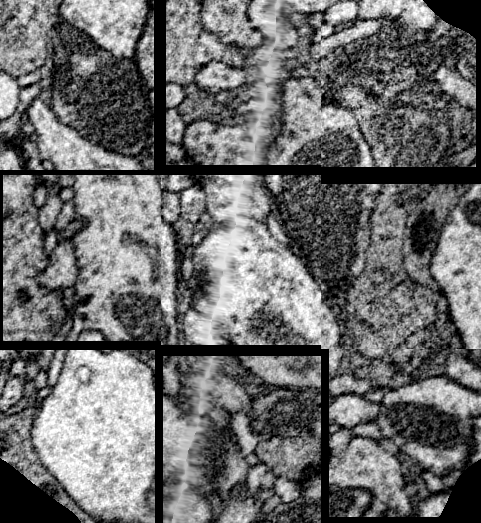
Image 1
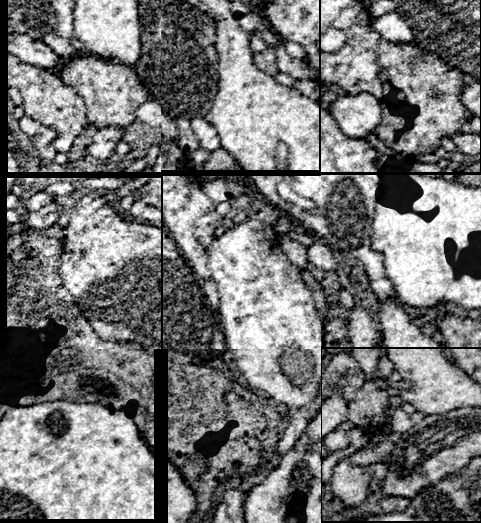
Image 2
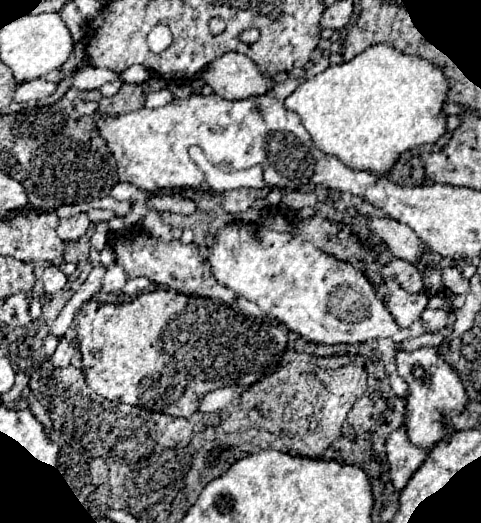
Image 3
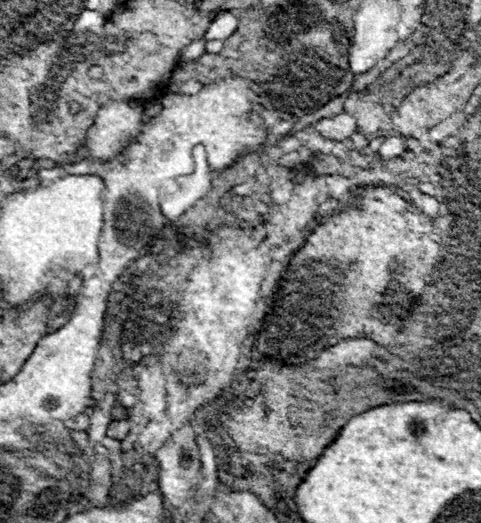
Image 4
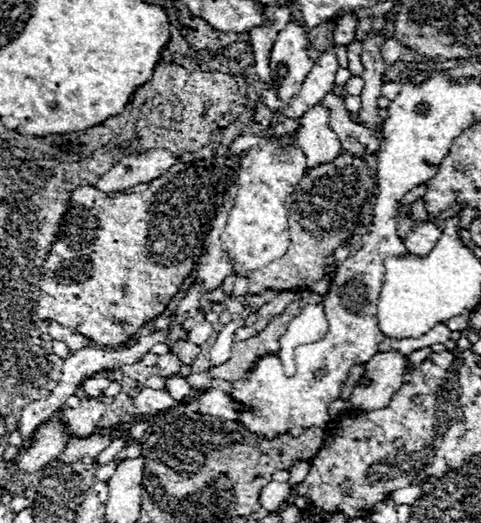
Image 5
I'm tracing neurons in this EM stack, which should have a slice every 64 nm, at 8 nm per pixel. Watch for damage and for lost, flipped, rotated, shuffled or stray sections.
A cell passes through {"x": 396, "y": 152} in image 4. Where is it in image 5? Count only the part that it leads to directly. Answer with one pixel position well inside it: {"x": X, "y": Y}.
{"x": 93, "y": 386}

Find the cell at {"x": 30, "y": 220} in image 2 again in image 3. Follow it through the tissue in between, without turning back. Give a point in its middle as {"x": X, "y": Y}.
{"x": 62, "y": 358}

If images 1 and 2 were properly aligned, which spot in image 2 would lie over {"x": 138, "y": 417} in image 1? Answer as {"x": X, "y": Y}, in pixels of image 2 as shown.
{"x": 417, "y": 263}

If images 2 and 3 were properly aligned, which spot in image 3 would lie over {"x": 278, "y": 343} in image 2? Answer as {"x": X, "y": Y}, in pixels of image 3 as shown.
{"x": 320, "y": 295}

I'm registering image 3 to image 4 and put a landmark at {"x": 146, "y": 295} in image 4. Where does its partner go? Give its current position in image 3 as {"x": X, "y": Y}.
{"x": 331, "y": 221}

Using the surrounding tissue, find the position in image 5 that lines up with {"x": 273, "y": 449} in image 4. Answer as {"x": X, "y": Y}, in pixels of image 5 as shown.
{"x": 197, "y": 76}

